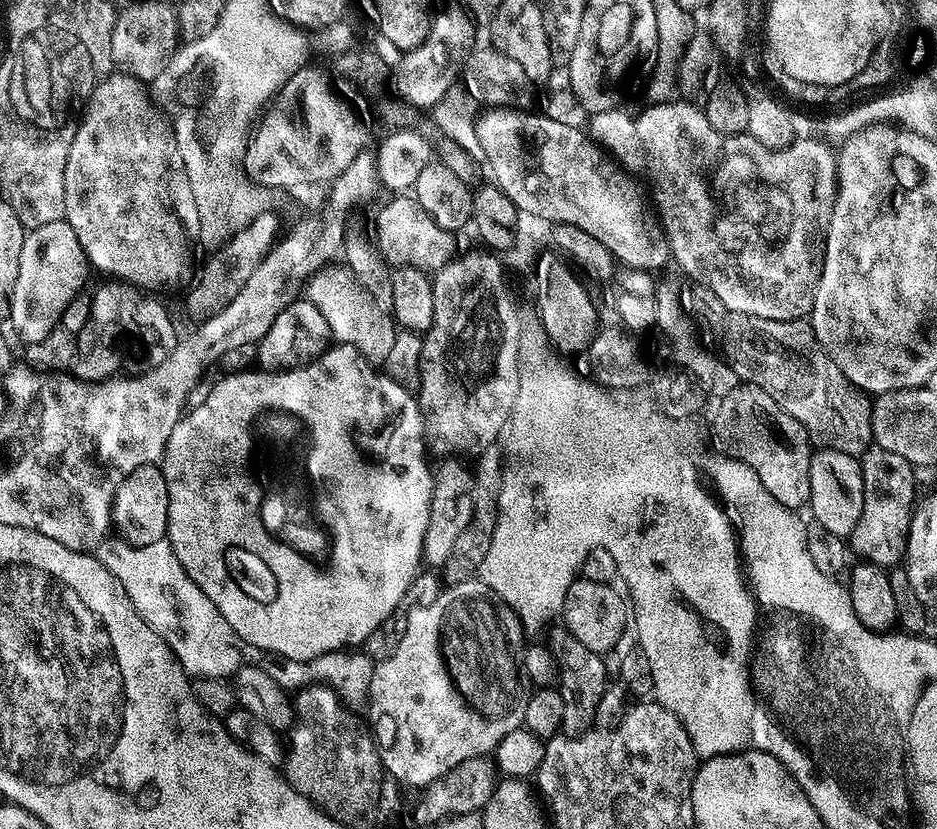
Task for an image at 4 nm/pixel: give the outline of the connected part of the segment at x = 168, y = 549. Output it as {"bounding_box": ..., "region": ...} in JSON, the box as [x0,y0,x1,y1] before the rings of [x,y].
{"bounding_box":[94,538,258,678],"region":[[[123,538],[104,539],[95,549],[94,555],[97,560],[110,570],[110,574],[126,590],[133,606],[138,610],[138,614],[148,623],[154,631],[168,643],[168,648],[176,655],[176,663],[184,667],[185,672],[192,678],[224,678],[235,673],[236,669],[243,664],[256,664],[258,658],[257,649],[250,644],[245,644],[237,636],[236,631],[222,618],[218,606],[202,594],[202,590],[186,574],[182,562],[178,562],[178,554],[174,554],[172,544],[168,539],[158,542],[150,542],[150,546],[137,546],[129,544]]]}

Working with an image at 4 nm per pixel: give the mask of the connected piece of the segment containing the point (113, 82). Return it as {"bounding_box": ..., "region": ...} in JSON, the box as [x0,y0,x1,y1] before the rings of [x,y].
{"bounding_box":[64,74,200,290],"region":[[[113,74],[107,76],[105,80],[101,80],[97,88],[92,92],[92,97],[89,98],[86,105],[86,111],[83,113],[82,119],[76,133],[74,134],[74,142],[70,146],[70,154],[66,158],[66,202],[64,203],[64,219],[74,230],[74,234],[78,238],[78,242],[82,246],[82,250],[88,255],[88,263],[93,269],[96,268],[100,272],[112,272],[113,277],[119,278],[125,282],[135,284],[145,290],[156,290],[152,288],[168,288],[171,284],[176,284],[179,280],[184,280],[188,276],[188,271],[192,268],[192,251],[198,248],[200,244],[200,219],[198,218],[198,202],[194,202],[194,190],[190,186],[190,178],[186,174],[186,166],[182,162],[182,154],[178,150],[178,142],[176,141],[176,135],[172,133],[172,121],[168,119],[167,115],[158,107],[157,101],[150,98],[150,92],[147,87],[141,81],[135,80],[133,76],[125,76],[123,74]]]}

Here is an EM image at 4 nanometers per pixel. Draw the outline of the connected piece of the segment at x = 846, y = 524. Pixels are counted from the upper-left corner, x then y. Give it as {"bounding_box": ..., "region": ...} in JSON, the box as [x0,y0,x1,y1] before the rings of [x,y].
{"bounding_box":[810,447,864,538],"region":[[[817,447],[810,458],[810,509],[819,527],[841,538],[851,537],[862,514],[864,483],[857,457],[842,454],[842,450]]]}

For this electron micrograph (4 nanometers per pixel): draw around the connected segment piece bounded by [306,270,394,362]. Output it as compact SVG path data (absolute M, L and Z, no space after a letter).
M321 270L310 277L306 282L306 298L311 304L318 306L318 310L322 310L331 339L354 346L374 362L383 361L384 356L390 353L394 337L393 317L383 307L377 306L374 298L351 271L328 271L332 270Z

